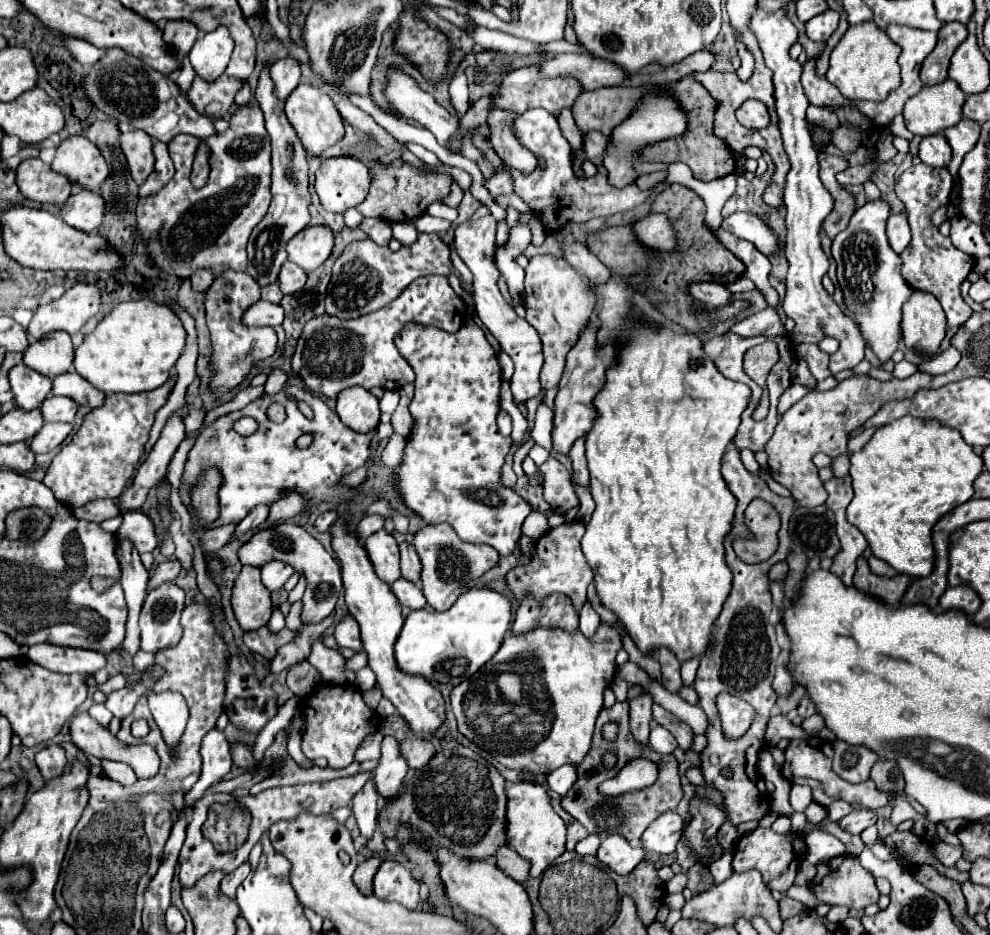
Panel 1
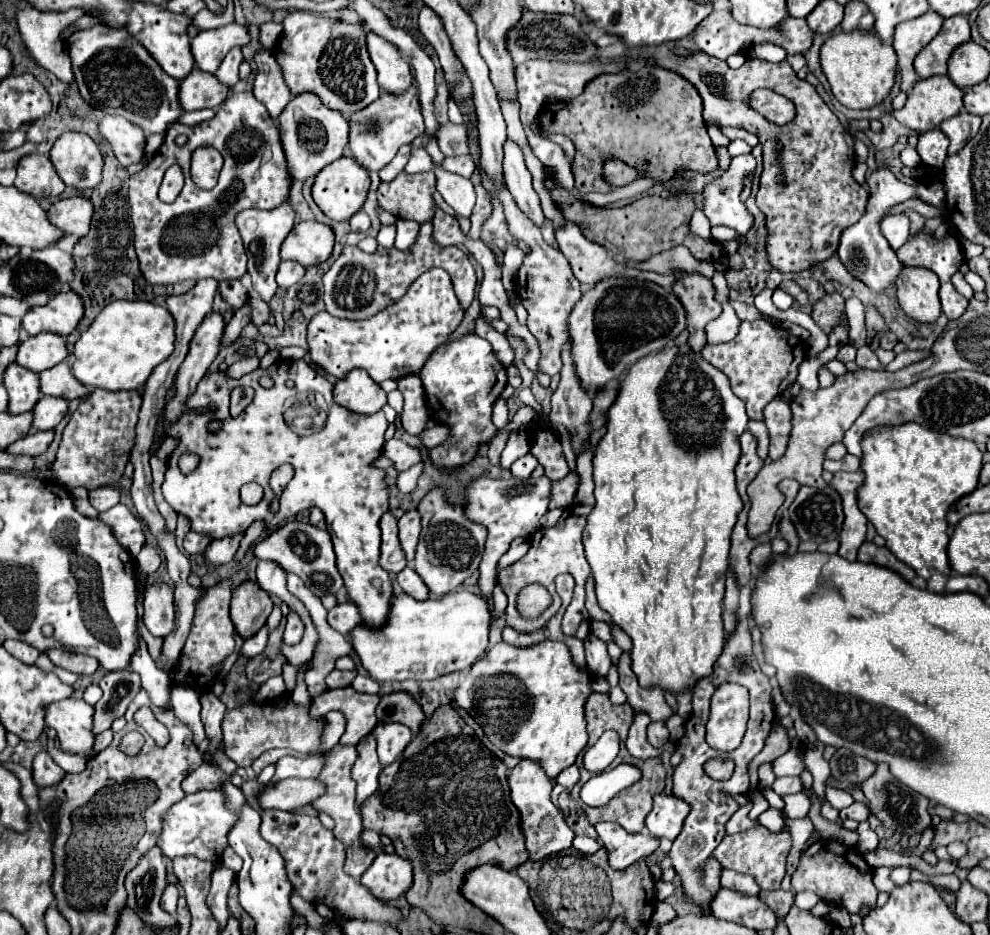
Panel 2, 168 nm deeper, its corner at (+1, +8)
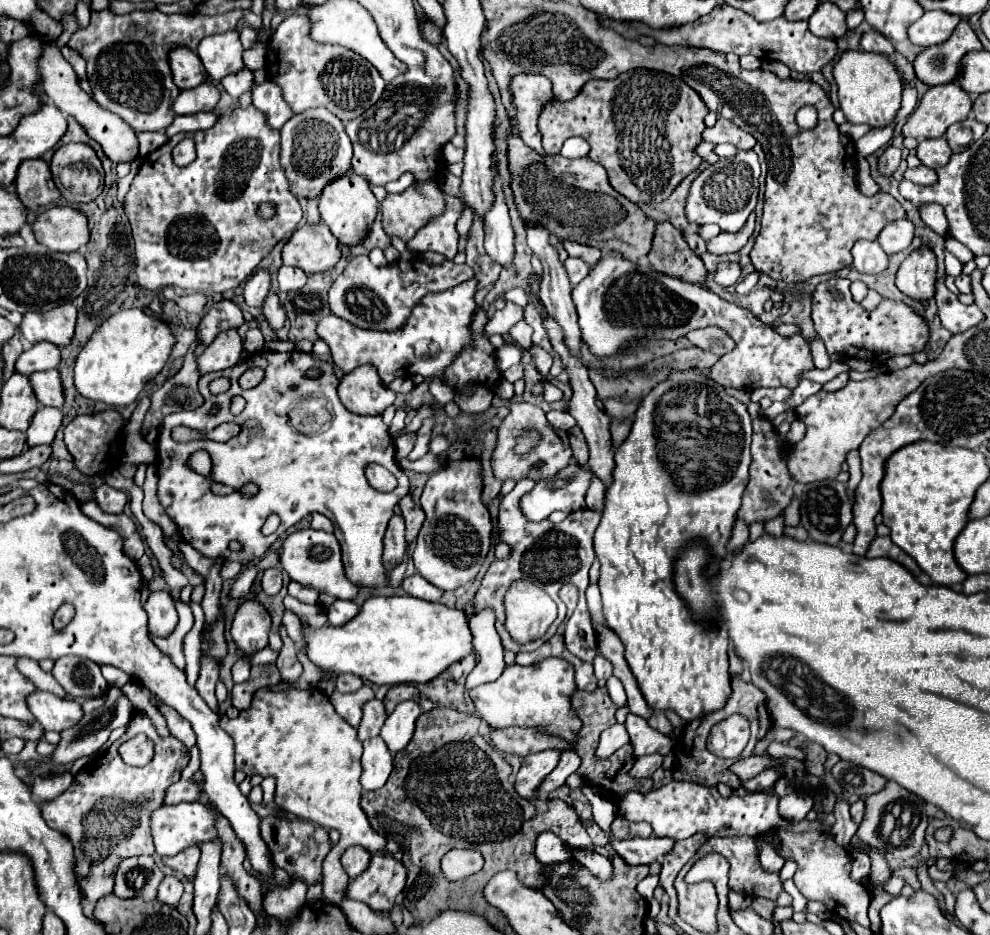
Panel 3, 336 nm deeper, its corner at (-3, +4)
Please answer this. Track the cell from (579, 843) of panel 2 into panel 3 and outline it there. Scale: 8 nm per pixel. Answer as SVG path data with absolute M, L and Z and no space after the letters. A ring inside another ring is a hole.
M578 850L572 856L580 864L584 864L596 878L600 878L600 880L610 880L612 878L612 862L606 856L596 854L596 852L584 852L584 850Z

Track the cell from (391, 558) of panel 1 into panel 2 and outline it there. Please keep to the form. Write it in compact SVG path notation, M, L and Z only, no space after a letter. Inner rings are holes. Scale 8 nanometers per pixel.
M386 512L380 518L380 530L382 530L382 554L380 554L380 566L390 572L390 576L396 576L404 566L406 558L398 542L398 528L396 528L396 518Z

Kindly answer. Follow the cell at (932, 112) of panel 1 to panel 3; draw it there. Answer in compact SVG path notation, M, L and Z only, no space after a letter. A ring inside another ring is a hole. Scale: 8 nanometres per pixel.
M948 82L944 86L932 86L902 126L902 136L914 136L918 140L942 138L948 126L966 120L970 110L972 98L960 84Z

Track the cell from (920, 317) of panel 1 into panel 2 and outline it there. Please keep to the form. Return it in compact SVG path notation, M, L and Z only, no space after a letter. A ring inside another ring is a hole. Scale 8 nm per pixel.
M904 266L896 288L900 308L908 318L920 324L932 324L940 318L938 276L932 270Z

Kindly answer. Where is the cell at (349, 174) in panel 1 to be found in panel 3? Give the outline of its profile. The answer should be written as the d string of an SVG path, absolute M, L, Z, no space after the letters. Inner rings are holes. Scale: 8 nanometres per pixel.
M352 170L336 178L332 184L328 184L320 196L320 216L324 224L330 228L330 232L336 236L340 246L360 244L368 236L376 220L376 214L378 214L378 200L370 190L368 180L364 176L354 174Z

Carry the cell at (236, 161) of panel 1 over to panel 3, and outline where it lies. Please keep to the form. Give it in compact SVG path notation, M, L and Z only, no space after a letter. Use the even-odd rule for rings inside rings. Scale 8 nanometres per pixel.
M248 106L246 110L244 108L234 108L234 110L228 110L224 112L216 124L208 130L198 130L198 132L192 132L192 134L176 134L174 138L170 138L166 144L162 144L158 150L150 152L144 160L142 160L142 166L138 170L138 174L134 176L134 182L126 194L126 216L130 220L130 226L132 226L132 238L134 238L134 244L136 244L136 274L138 274L138 282L140 286L148 288L148 290L162 290L166 286L180 286L180 288L188 288L188 290L200 290L200 292L230 292L234 288L238 288L250 274L252 270L262 262L262 258L266 258L270 254L270 250L284 238L288 238L296 228L298 228L298 222L302 220L302 208L296 200L296 196L292 196L292 192L288 190L288 178L284 174L284 168L280 166L280 160L278 160L278 154L280 154L280 132L278 130L272 130L268 128L266 120L264 120L264 114L256 112L254 106ZM184 138L192 138L196 142L196 160L190 162L186 168L174 168L174 160L172 160L172 148L184 140ZM260 202L272 202L278 206L278 214L272 218L272 220L262 220L256 216L256 206ZM206 220L208 224L212 226L212 238L206 236Z

